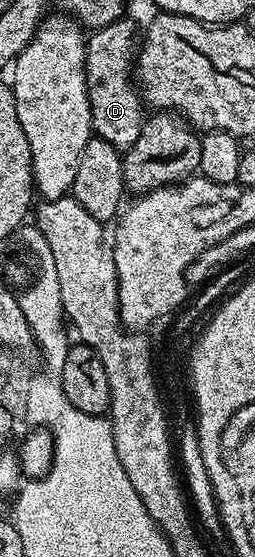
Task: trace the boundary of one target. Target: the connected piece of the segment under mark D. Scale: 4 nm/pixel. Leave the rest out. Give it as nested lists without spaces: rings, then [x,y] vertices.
[[[129,18],[112,22],[103,28],[95,28],[86,36],[86,97],[90,103],[90,123],[93,135],[100,140],[108,141],[113,148],[125,154],[140,138],[144,119],[144,105],[141,95],[132,79],[132,69],[136,64],[136,49],[140,44],[140,28]]]

